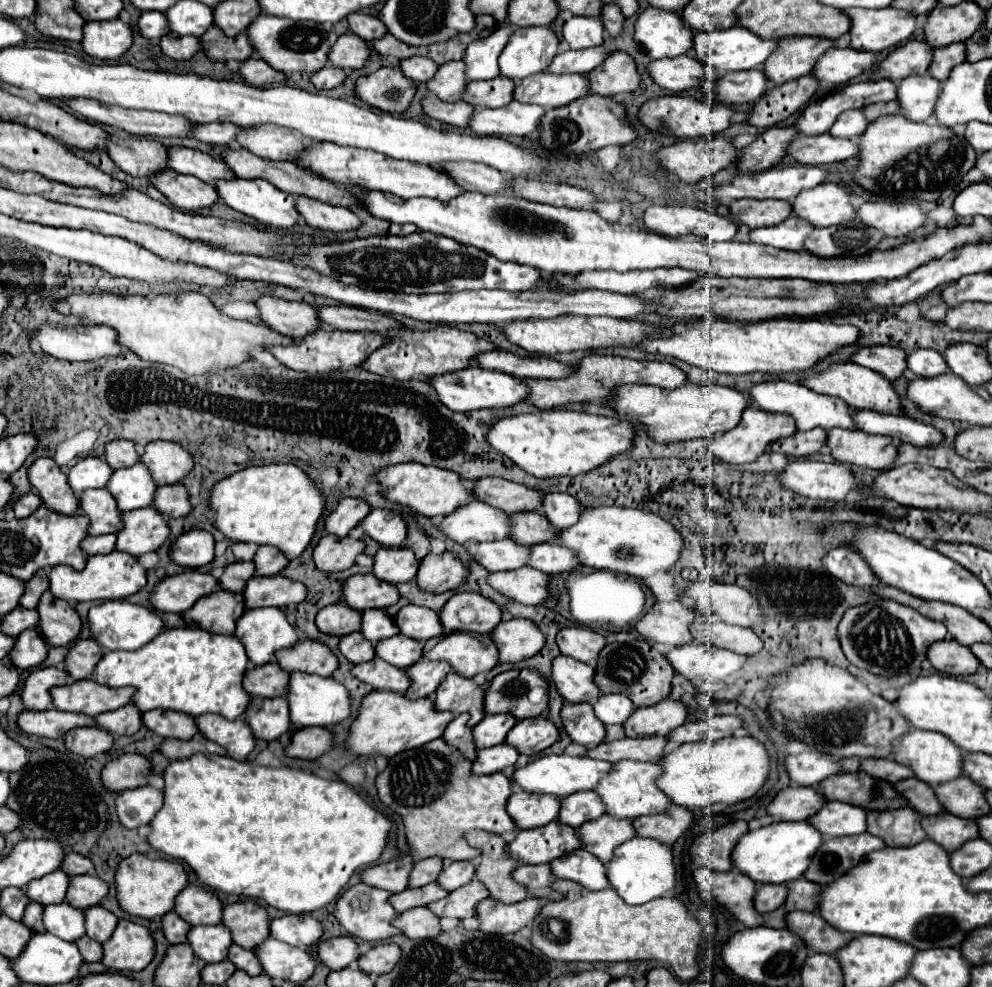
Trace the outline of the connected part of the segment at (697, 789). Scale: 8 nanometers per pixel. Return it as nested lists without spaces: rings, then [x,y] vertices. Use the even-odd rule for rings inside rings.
[[[728,737],[718,741],[698,741],[698,743],[684,743],[678,749],[666,753],[666,757],[660,761],[662,775],[660,775],[660,789],[672,799],[672,803],[696,809],[696,807],[708,807],[712,803],[740,803],[750,797],[754,797],[760,787],[766,783],[770,775],[770,755],[764,749],[764,745],[754,737]]]

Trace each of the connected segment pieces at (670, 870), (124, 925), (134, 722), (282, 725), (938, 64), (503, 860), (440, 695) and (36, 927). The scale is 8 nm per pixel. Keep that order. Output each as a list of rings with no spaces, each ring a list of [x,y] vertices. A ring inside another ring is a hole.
[[[634,837],[616,849],[616,857],[606,865],[610,885],[628,905],[642,905],[658,897],[672,895],[676,887],[676,863],[672,849],[658,839]]]
[[[122,919],[110,941],[104,943],[104,965],[114,971],[142,971],[154,959],[154,937],[138,923]]]
[[[124,705],[116,711],[108,711],[108,713],[100,713],[96,717],[98,725],[110,733],[114,733],[114,737],[120,735],[134,735],[140,727],[142,727],[142,713],[138,711],[136,705]]]
[[[252,697],[246,711],[246,721],[250,723],[254,735],[264,741],[280,739],[284,733],[292,731],[286,697],[278,697],[278,699]]]
[[[952,43],[946,47],[934,49],[934,61],[930,65],[932,77],[938,81],[946,81],[950,71],[966,61],[966,45],[964,43]]]
[[[474,831],[468,833],[466,841],[472,847],[482,849],[482,859],[476,869],[476,877],[488,887],[490,897],[502,903],[516,903],[530,897],[526,887],[518,885],[512,877],[520,861],[510,857],[510,853],[506,851],[508,843],[500,835],[488,831]]]
[[[454,671],[448,673],[448,677],[440,683],[436,689],[436,711],[452,711],[454,715],[458,713],[470,713],[470,727],[476,727],[484,713],[484,689],[476,685],[472,679],[462,677]]]
[[[30,903],[28,909],[24,911],[22,921],[34,931],[34,933],[46,933],[46,927],[42,923],[42,913],[44,913],[44,905],[40,903]]]

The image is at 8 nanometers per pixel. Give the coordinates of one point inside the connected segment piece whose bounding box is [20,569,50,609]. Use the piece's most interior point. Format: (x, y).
(39, 583)

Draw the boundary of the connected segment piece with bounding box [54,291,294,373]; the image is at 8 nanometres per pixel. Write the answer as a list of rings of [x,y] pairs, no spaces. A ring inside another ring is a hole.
[[[108,291],[102,293],[72,293],[60,301],[54,303],[54,309],[62,315],[76,315],[80,319],[86,319],[94,325],[108,325],[118,333],[118,343],[126,347],[128,351],[140,355],[146,361],[166,363],[172,367],[182,369],[184,373],[212,373],[216,369],[224,367],[236,367],[242,361],[250,359],[252,347],[270,347],[274,343],[278,345],[290,345],[294,343],[290,337],[284,337],[266,325],[254,325],[250,321],[238,321],[232,317],[222,315],[206,295],[196,291],[176,291],[176,293],[160,293],[160,295],[128,295],[120,297]]]

